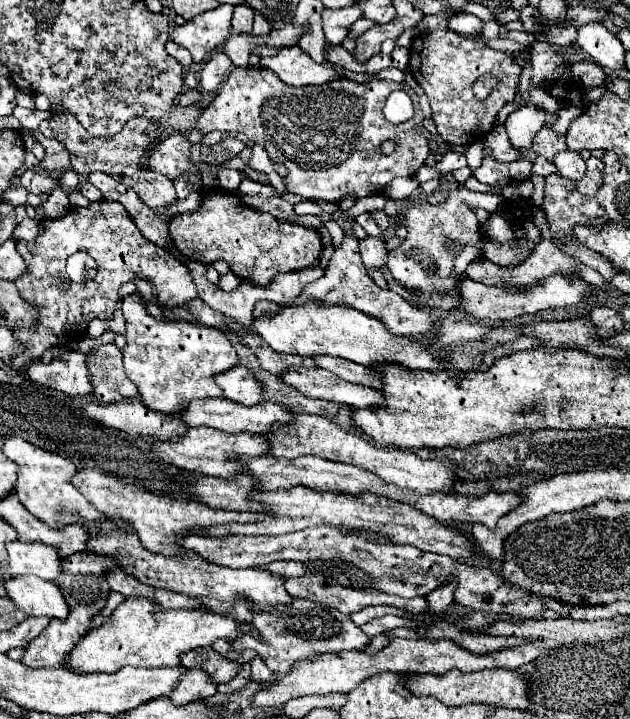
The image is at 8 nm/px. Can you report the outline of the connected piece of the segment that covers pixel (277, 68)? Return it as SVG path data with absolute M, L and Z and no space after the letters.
M300 46L282 48L276 56L262 58L260 66L276 72L286 84L296 88L318 86L318 84L344 78L344 74L340 74L336 68L330 66L330 62L322 62L322 64L314 62Z

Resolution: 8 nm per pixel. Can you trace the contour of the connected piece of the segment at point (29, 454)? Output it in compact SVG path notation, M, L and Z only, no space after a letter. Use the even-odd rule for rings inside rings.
M10 436L4 440L2 452L16 462L18 466L18 482L16 482L16 494L20 498L20 502L28 508L30 514L34 514L38 520L46 522L52 528L64 528L68 524L72 524L72 516L78 514L84 520L100 520L102 512L98 512L70 482L72 474L76 472L74 464L66 458L62 458L56 452L48 452L42 450L30 442L26 442L20 436ZM64 512L64 516L68 518L60 518Z

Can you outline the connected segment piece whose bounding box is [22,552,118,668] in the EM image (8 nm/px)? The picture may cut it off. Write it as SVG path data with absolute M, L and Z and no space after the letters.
M76 552L62 560L62 584L58 584L58 588L62 588L62 596L66 598L66 602L70 606L70 614L66 620L50 620L50 624L40 632L40 636L28 644L26 654L22 658L22 662L26 666L30 666L30 668L60 668L62 666L62 662L66 660L70 650L90 630L92 616L104 608L110 588L108 588L106 580L102 578L102 574L114 566L118 566L118 564L112 558L98 556L92 552L90 554Z

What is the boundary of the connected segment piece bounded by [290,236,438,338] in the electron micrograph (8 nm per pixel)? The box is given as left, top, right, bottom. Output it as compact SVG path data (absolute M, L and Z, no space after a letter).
M344 236L342 246L334 246L332 244L332 258L330 264L324 272L324 276L312 284L306 286L306 290L294 300L290 302L294 304L304 304L310 298L318 300L318 302L326 302L326 304L346 304L352 306L364 314L376 316L380 320L384 320L386 328L396 334L396 336L408 336L408 338L432 338L438 332L436 326L436 316L428 314L426 310L414 308L410 302L406 302L402 296L398 296L392 290L382 290L374 284L374 280L366 274L366 268L362 264L362 258L358 254L360 250L360 242L356 236Z

